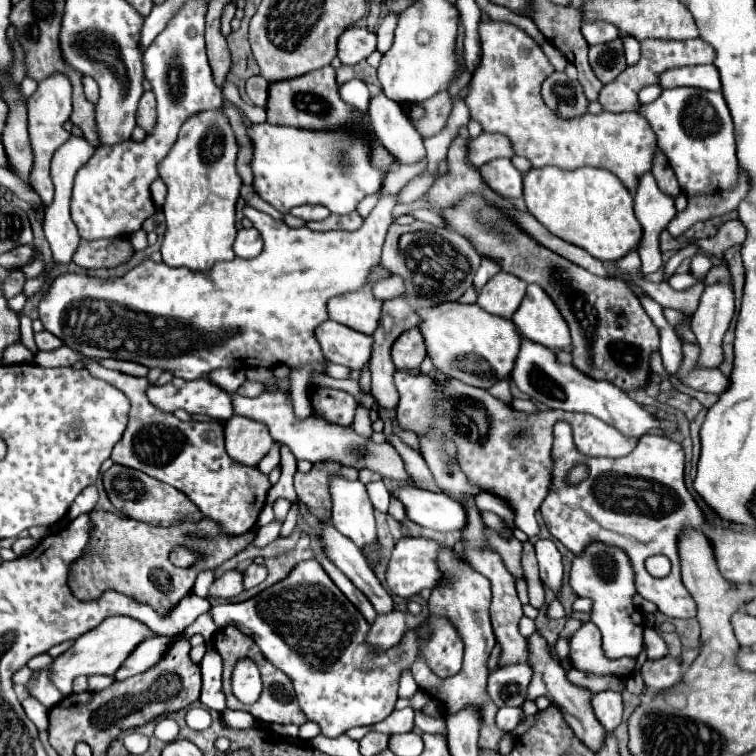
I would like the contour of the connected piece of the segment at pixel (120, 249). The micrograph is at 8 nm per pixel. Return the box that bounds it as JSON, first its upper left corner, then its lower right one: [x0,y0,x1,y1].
[73,239,134,269]

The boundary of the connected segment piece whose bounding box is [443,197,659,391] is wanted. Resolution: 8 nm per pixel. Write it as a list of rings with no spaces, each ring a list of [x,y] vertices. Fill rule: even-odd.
[[[467,197],[465,203],[461,201],[453,207],[453,211],[445,211],[443,217],[457,233],[473,241],[479,255],[497,259],[503,271],[513,273],[527,283],[539,283],[549,293],[571,329],[571,353],[577,369],[589,373],[591,377],[613,381],[623,391],[645,385],[649,375],[649,355],[659,349],[659,333],[649,315],[643,311],[639,299],[623,281],[591,275],[579,265],[557,257],[557,253],[545,249],[543,245],[535,245],[531,237],[525,237],[521,229],[515,229],[503,211],[483,201],[483,197]]]

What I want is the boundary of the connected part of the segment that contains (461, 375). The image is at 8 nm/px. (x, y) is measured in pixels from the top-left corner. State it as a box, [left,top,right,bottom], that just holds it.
[417,301,519,389]

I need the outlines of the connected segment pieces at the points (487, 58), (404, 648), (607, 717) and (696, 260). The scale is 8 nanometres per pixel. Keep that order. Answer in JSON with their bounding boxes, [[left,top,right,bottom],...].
[[465,21,657,193],[211,559,465,737],[591,691,623,733],[691,255,711,277]]

